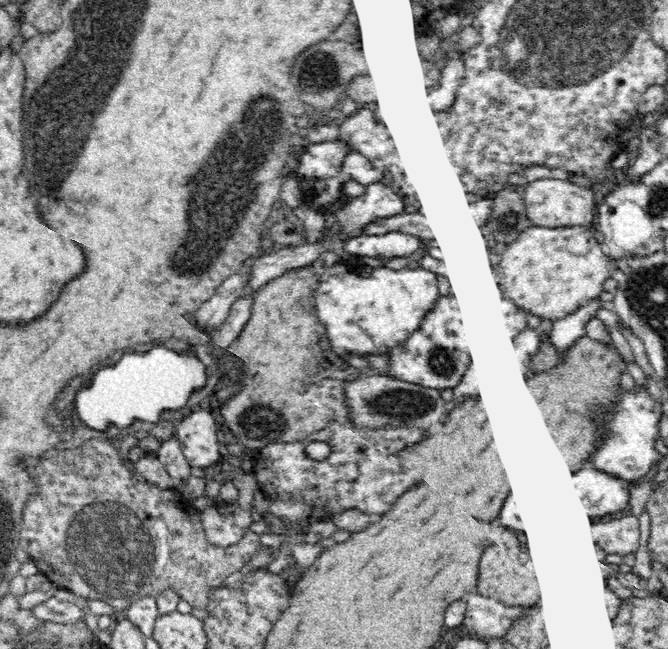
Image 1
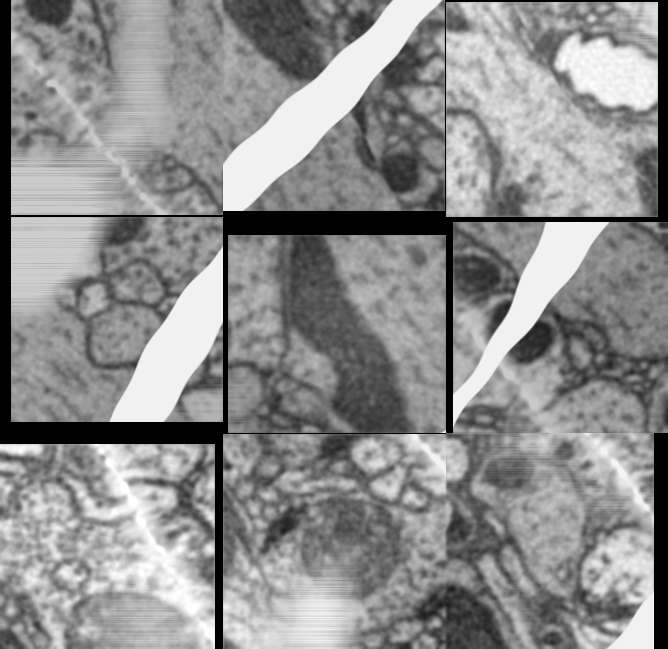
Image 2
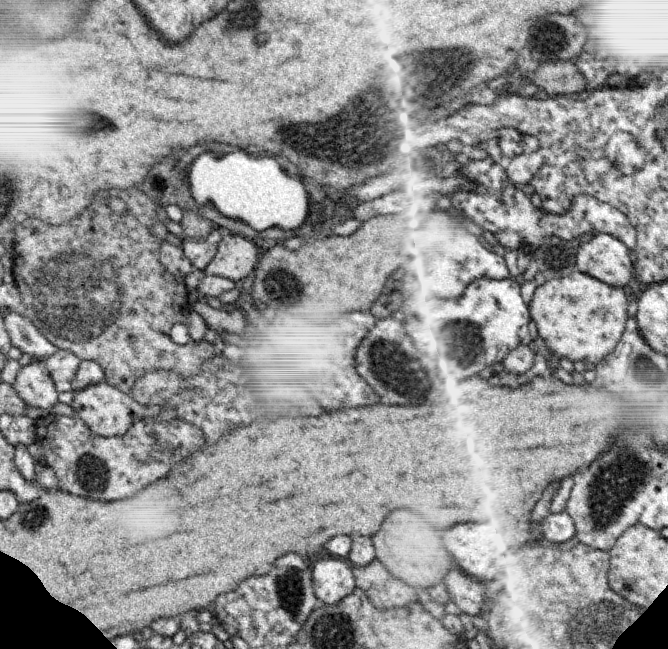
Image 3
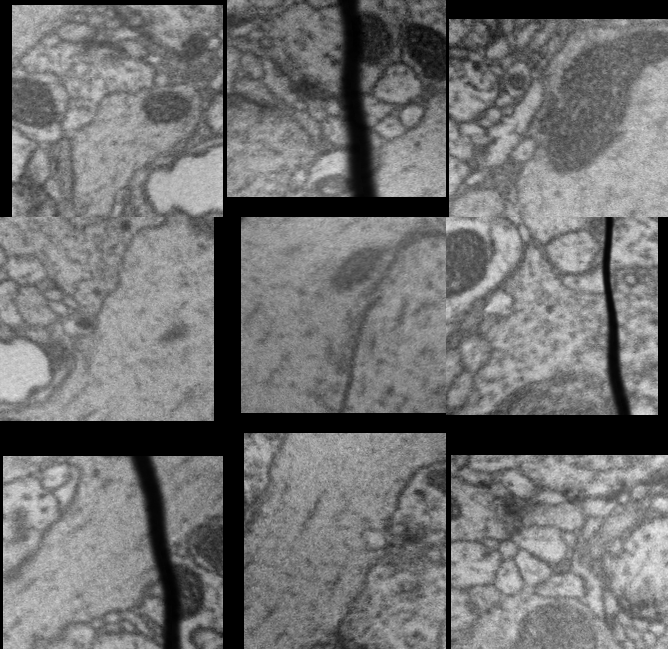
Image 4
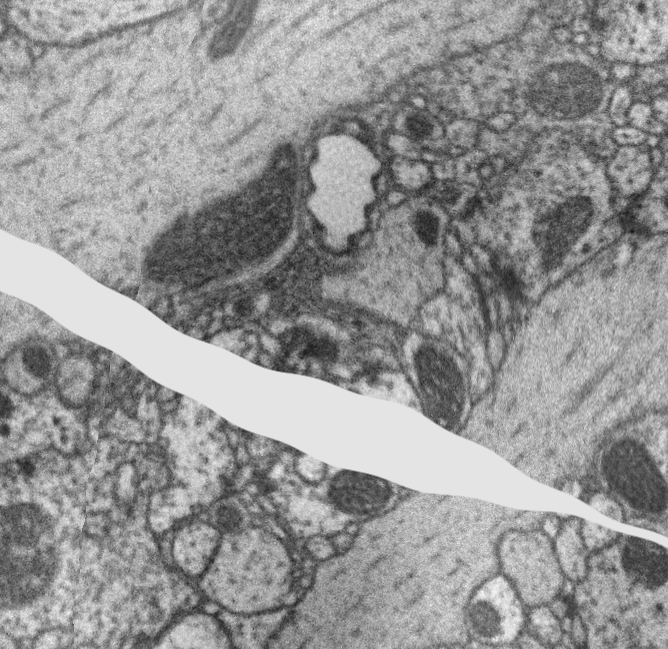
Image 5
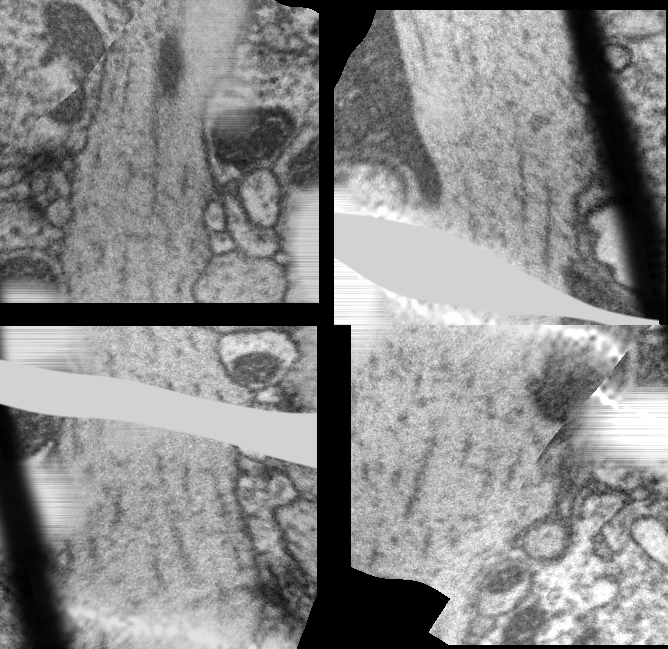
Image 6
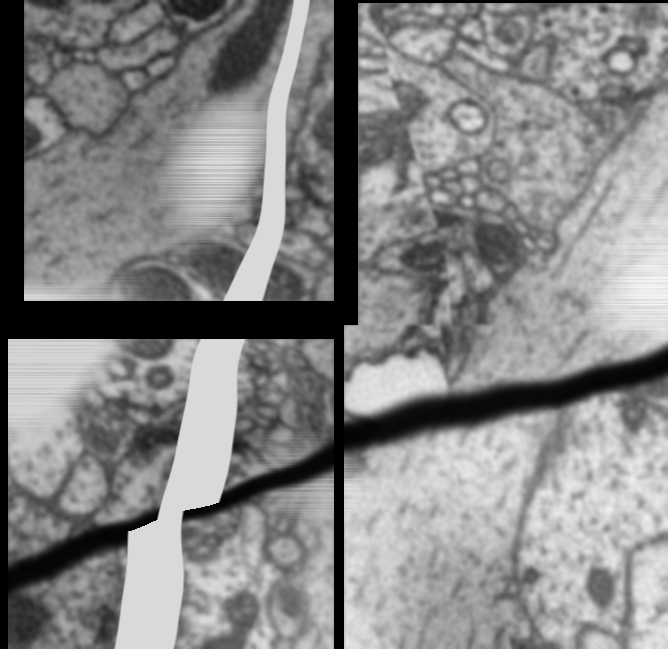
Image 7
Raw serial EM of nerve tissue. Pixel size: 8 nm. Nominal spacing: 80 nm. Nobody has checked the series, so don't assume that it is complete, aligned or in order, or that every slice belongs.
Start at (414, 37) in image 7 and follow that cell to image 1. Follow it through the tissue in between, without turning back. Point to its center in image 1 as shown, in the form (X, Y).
(185, 636)

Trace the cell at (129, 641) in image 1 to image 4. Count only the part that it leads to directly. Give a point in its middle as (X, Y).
(545, 542)

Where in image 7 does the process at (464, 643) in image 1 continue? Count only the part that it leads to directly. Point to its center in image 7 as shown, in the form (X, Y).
(128, 28)

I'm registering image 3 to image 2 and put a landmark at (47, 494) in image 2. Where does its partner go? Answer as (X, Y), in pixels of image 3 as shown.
(557, 202)

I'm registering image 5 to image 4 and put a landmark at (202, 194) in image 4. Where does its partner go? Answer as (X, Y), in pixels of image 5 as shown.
(332, 174)

